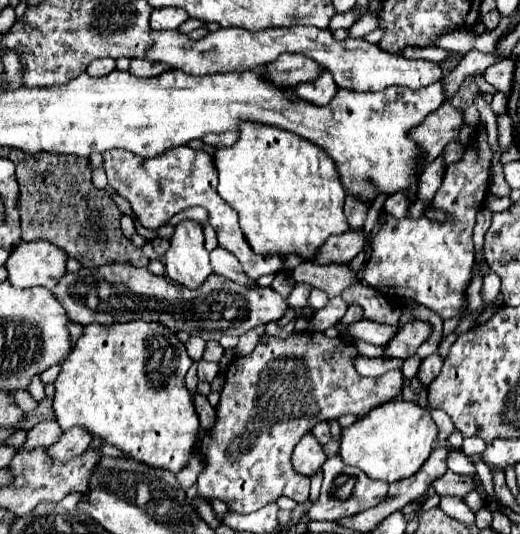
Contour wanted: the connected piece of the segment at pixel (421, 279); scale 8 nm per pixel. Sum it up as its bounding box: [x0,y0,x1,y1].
[363,132,493,320]

